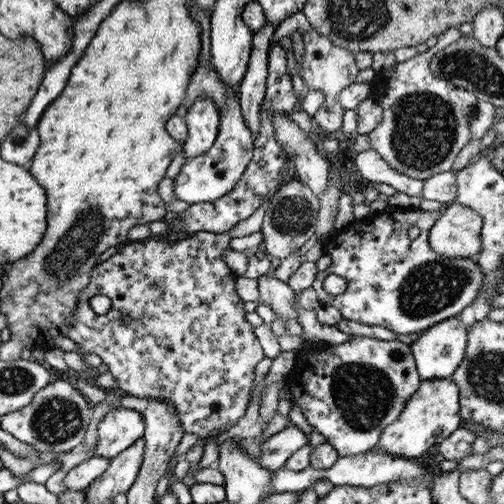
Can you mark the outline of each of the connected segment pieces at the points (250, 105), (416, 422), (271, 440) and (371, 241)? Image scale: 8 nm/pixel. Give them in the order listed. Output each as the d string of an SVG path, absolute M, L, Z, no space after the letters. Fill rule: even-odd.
M265 22L259 30L252 33L248 65L239 83L240 113L244 117L245 126L252 134L252 138L258 133L260 104L266 89L266 58L270 47L269 38L275 29L275 25Z
M450 378L420 380L417 390L405 401L397 419L383 430L373 450L416 459L429 446L441 442L449 433L460 428L458 408L458 386Z
M295 425L271 435L261 446L258 465L267 470L276 471L288 456L299 450L307 440Z
M389 207L381 215L365 220L354 220L351 225L335 233L334 247L329 252L330 265L319 271L312 287L319 304L334 306L341 318L361 321L369 326L382 326L396 334L422 333L440 320L457 316L479 292L483 280L483 270L476 264L475 258L449 259L431 250L428 245L428 232L441 217L441 212L423 212L418 208ZM409 227L419 229L416 238L407 237ZM329 274L345 279L347 288L342 294L329 296L322 289L322 282Z

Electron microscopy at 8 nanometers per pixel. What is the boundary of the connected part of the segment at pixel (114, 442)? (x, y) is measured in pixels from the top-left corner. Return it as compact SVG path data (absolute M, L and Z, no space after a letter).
M117 407L107 411L96 430L93 456L112 459L144 435L144 421L139 411Z

